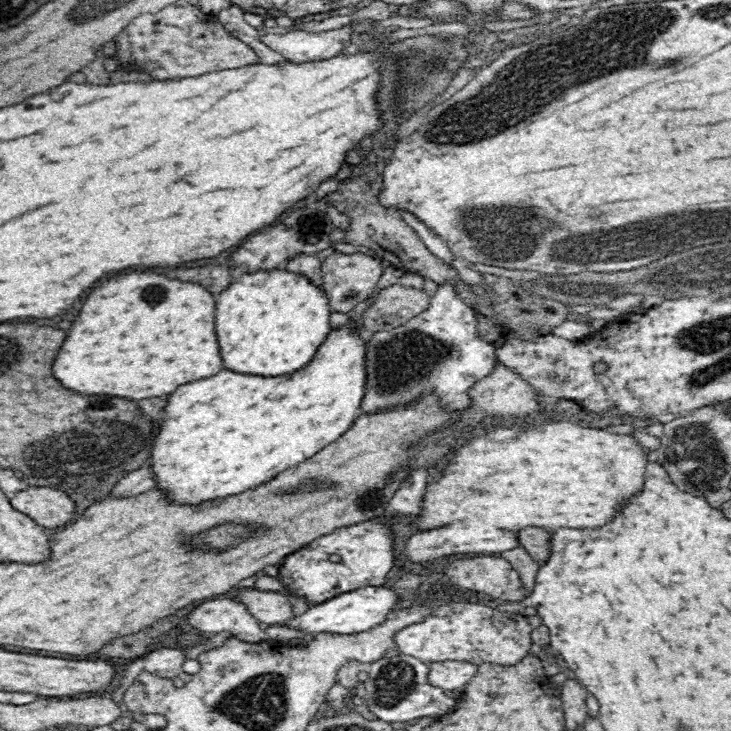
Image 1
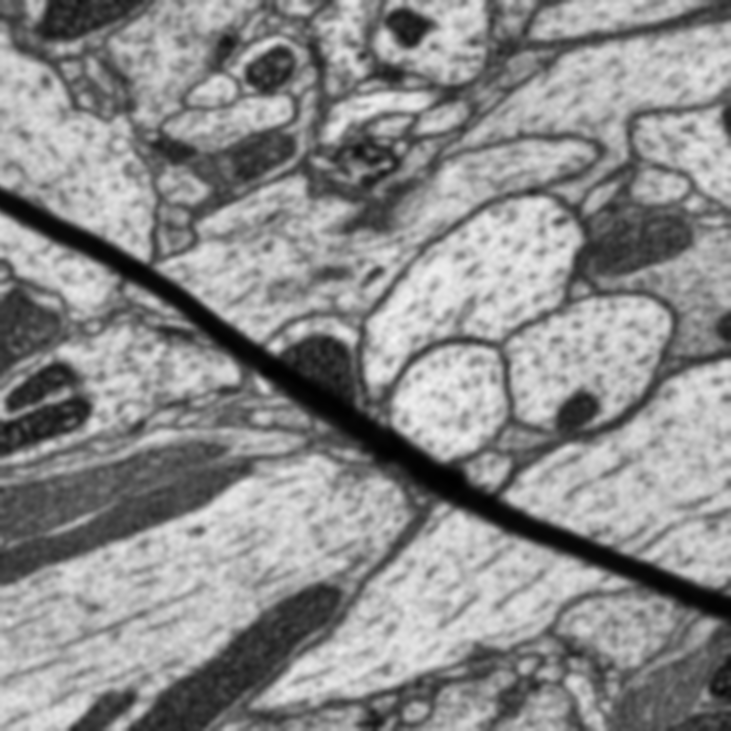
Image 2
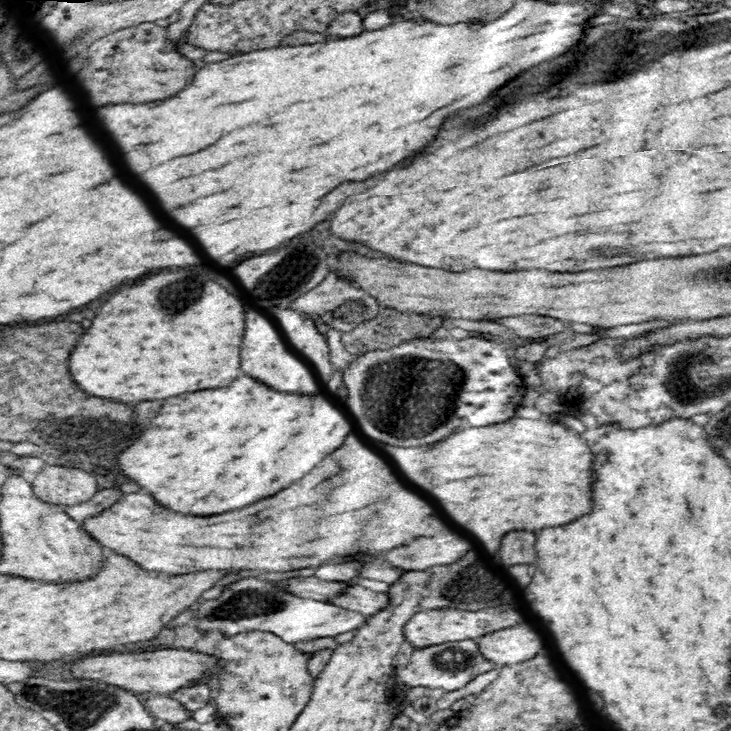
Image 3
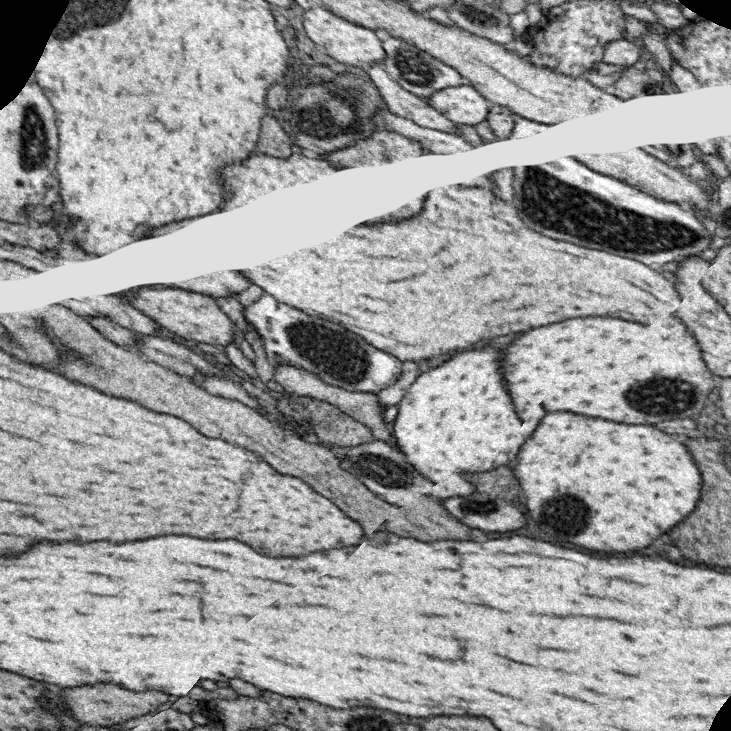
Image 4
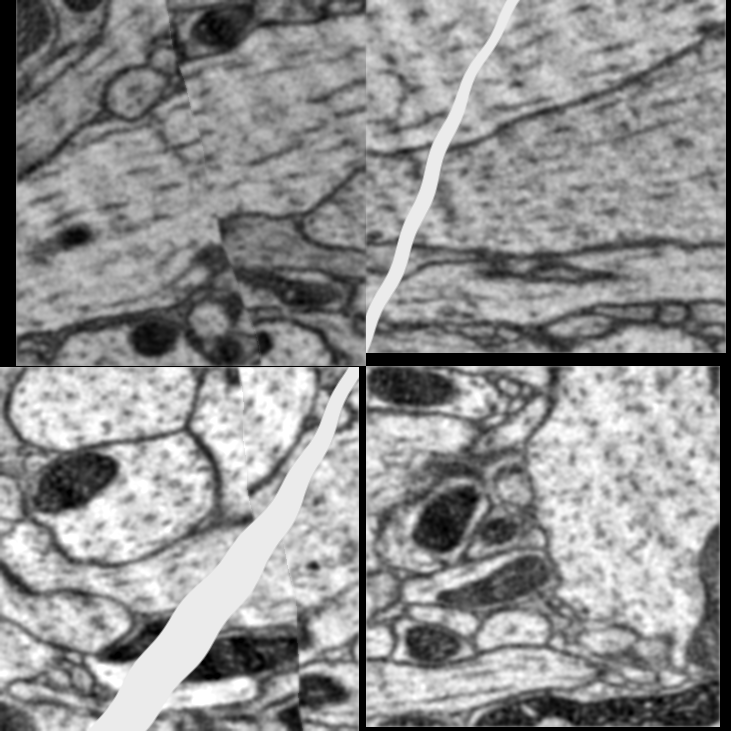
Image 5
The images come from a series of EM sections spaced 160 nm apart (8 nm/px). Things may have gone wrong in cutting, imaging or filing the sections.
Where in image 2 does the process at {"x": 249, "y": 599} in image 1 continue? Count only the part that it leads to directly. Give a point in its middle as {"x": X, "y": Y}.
{"x": 396, "y": 126}

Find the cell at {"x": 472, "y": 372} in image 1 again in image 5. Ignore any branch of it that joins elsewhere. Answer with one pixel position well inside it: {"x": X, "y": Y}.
{"x": 387, "y": 386}

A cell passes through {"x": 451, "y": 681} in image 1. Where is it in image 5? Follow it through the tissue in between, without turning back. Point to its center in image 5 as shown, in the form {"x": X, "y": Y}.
{"x": 504, "y": 628}

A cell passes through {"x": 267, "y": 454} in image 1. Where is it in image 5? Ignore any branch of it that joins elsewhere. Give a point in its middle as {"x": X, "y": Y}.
{"x": 115, "y": 504}

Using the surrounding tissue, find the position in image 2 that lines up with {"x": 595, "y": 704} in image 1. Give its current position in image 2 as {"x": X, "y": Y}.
{"x": 76, "y": 84}

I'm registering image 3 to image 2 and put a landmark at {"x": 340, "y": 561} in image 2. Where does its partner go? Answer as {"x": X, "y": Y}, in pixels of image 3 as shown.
{"x": 410, "y": 168}

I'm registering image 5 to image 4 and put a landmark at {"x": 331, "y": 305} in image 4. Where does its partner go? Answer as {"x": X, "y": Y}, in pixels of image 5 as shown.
{"x": 432, "y": 429}

